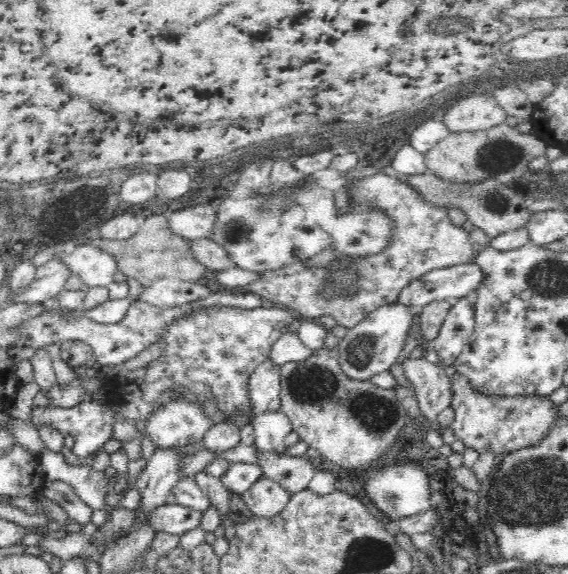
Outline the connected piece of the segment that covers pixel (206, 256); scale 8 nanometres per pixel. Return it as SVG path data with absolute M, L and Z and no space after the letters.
M212 239L189 241L194 258L207 270L214 273L237 268L228 251Z

